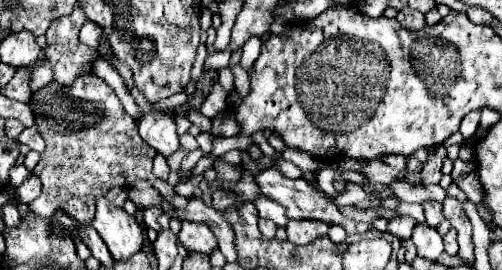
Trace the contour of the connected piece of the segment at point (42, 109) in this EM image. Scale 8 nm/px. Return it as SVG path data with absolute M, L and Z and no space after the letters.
M82 75L68 89L52 81L48 87L34 93L30 109L46 141L46 149L32 171L42 181L42 195L30 203L36 215L52 217L56 209L62 207L76 221L90 223L98 195L106 195L112 187L130 187L140 179L158 189L173 206L183 208L188 204L189 199L178 195L173 186L154 177L152 161L156 149L140 139L136 121L124 111L114 89L98 75Z

